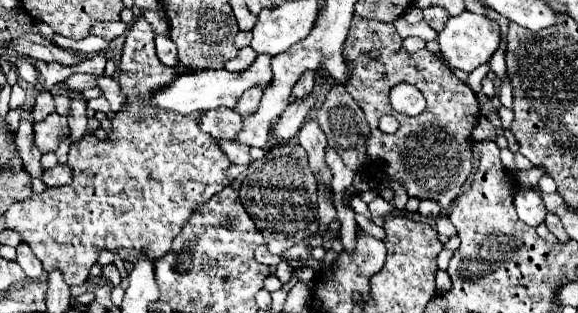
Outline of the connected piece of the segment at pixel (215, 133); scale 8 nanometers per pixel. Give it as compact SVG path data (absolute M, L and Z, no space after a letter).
M212 109L202 115L200 129L214 139L234 141L242 129L242 119L234 109Z

